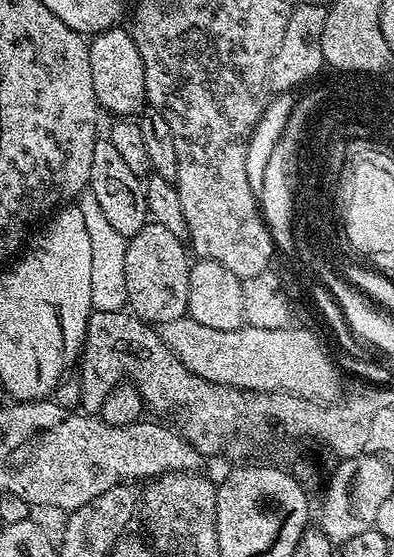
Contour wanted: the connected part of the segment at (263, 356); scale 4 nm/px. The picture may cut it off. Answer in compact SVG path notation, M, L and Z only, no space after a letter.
M190 317L166 321L159 324L160 336L164 344L178 357L186 369L190 369L198 377L223 387L236 387L242 391L281 392L302 395L310 400L319 400L322 404L330 403L331 397L338 396L336 378L341 372L332 364L330 356L324 352L320 339L312 331L304 327L279 327L278 329L258 329L247 325L238 329L210 329L210 325L202 325Z

